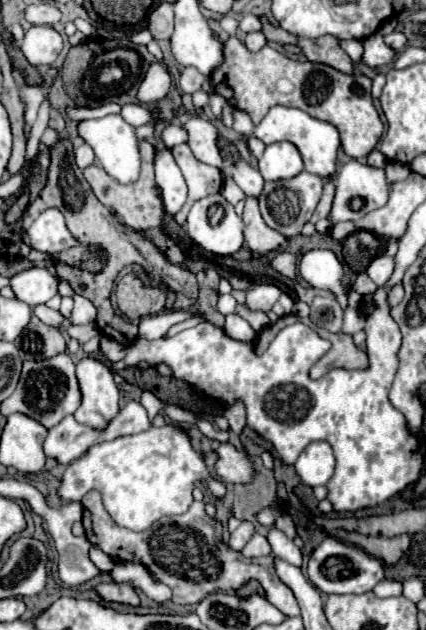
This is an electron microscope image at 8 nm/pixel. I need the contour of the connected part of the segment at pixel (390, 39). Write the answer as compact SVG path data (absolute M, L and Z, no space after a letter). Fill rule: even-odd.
M391 32L391 34L385 36L385 44L387 44L389 48L393 48L395 52L401 52L401 50L405 48L405 44L407 44L407 38L405 38L405 34L401 34L401 32Z

